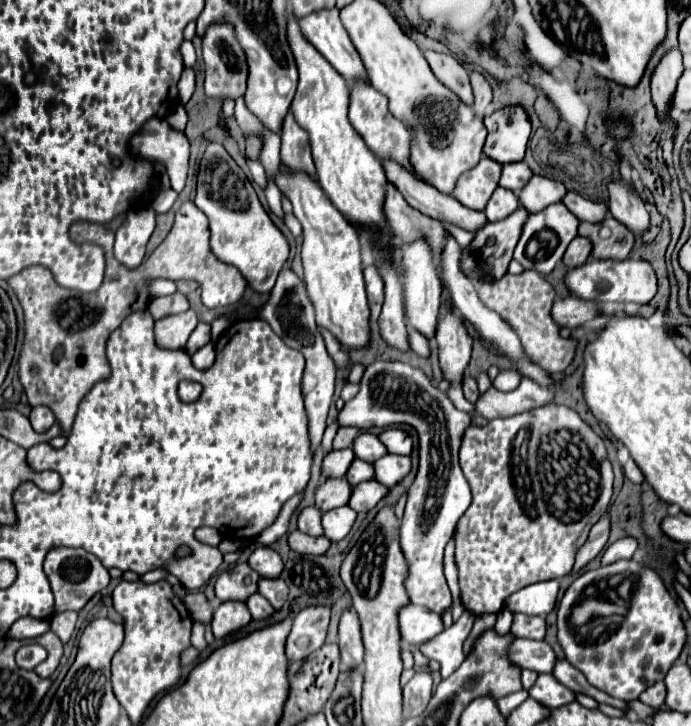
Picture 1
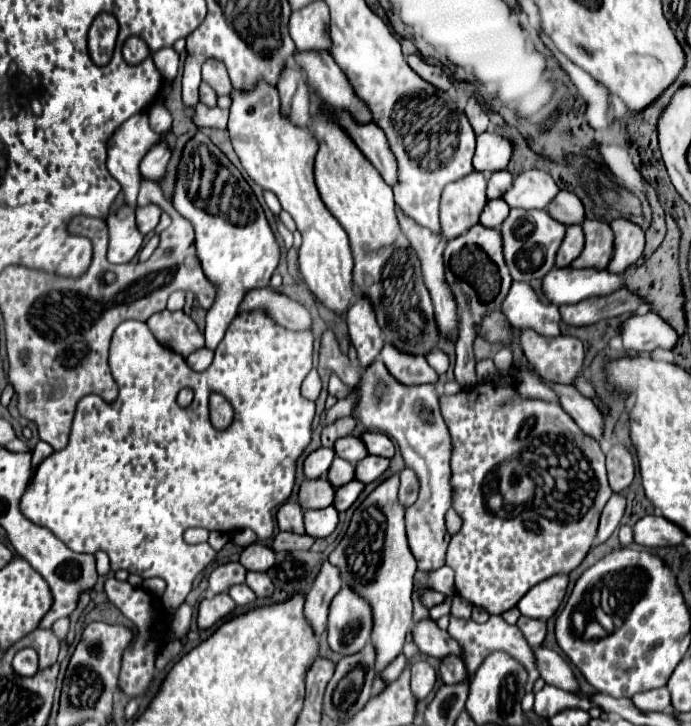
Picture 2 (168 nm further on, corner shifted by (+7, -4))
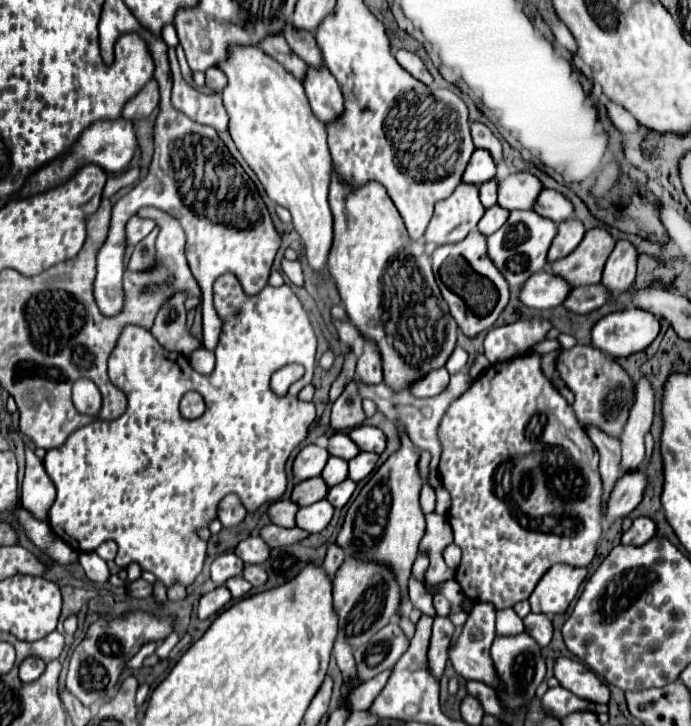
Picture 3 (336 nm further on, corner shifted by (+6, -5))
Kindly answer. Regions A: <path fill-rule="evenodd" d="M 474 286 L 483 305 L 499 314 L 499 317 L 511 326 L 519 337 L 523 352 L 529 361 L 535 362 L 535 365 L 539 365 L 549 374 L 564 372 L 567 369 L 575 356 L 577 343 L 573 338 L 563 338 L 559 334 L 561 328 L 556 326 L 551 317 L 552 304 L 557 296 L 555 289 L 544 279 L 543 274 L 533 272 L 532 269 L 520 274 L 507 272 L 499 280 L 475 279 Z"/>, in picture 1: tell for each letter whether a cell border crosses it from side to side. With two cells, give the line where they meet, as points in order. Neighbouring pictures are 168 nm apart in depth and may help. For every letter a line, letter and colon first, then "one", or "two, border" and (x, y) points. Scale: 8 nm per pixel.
A: one

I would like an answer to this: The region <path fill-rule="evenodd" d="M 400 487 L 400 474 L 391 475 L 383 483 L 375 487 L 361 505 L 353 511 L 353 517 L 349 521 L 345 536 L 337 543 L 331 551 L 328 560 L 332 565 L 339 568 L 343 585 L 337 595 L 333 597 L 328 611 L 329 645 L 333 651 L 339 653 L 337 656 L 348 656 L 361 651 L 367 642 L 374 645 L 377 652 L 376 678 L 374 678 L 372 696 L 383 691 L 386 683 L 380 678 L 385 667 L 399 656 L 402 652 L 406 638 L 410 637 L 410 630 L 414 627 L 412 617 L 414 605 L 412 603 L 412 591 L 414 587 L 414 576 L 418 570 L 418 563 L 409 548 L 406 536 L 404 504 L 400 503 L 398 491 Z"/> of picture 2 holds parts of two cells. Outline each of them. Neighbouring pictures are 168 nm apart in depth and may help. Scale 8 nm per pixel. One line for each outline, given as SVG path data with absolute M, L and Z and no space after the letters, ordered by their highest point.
M400 474L391 475L375 487L353 511L345 536L328 556L329 562L339 568L343 583L354 589L372 608L374 625L370 644L374 645L377 652L372 696L385 688L386 683L380 678L380 674L402 653L405 640L410 637L410 630L415 624L412 617L412 591L418 563L409 548L406 508L400 503L399 487Z
M343 584L341 590L333 597L328 611L329 645L333 651L339 653L337 656L348 656L361 651L367 642L370 642L370 634L374 625L372 608L362 596L358 596L349 585Z

